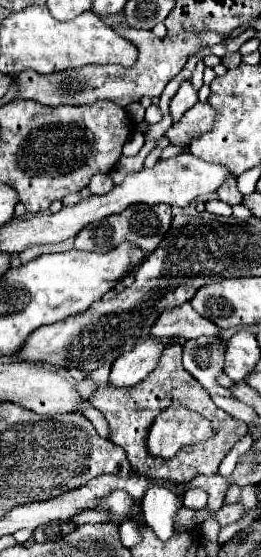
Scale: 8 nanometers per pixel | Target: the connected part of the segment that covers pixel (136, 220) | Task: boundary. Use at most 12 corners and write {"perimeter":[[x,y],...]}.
{"perimeter":[[132,205],[84,227],[74,249],[132,243],[150,257],[172,221],[168,205]]}

